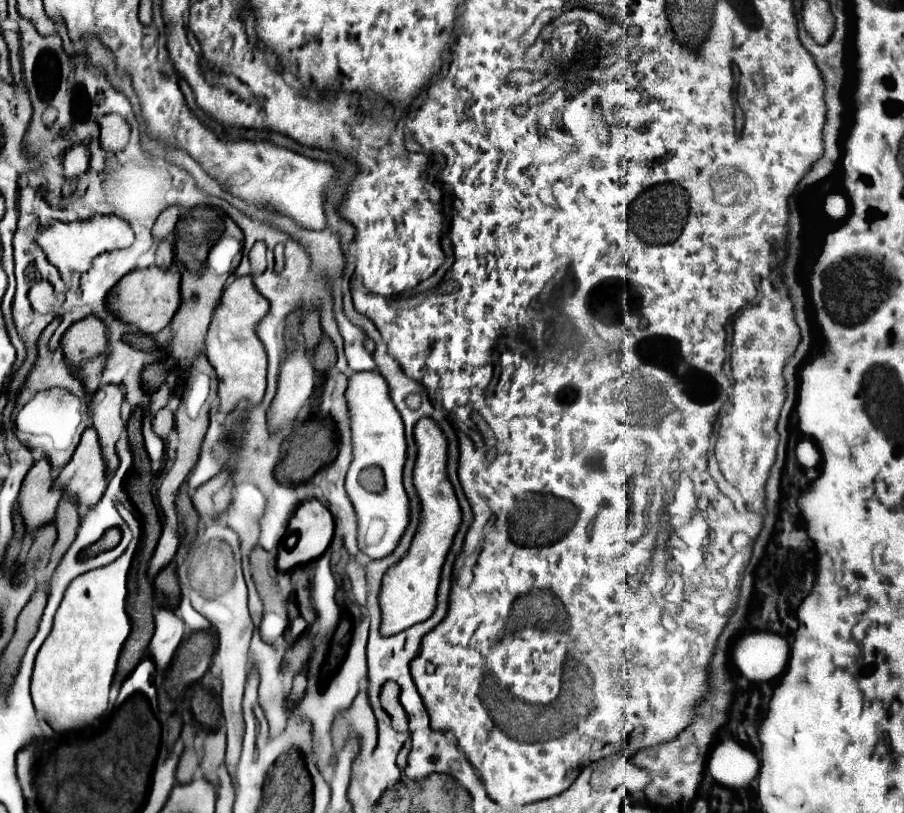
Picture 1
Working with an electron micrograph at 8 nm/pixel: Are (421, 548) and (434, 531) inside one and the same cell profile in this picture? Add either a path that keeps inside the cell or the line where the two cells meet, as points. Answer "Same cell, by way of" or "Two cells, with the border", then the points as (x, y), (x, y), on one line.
Same cell, by way of (425, 539)

